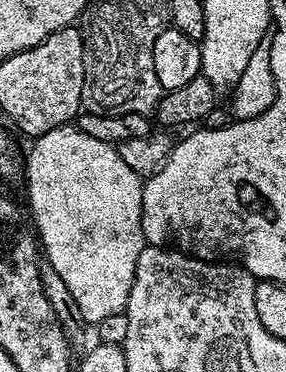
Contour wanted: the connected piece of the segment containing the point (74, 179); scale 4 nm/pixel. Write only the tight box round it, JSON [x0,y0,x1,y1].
[28,128,146,325]

